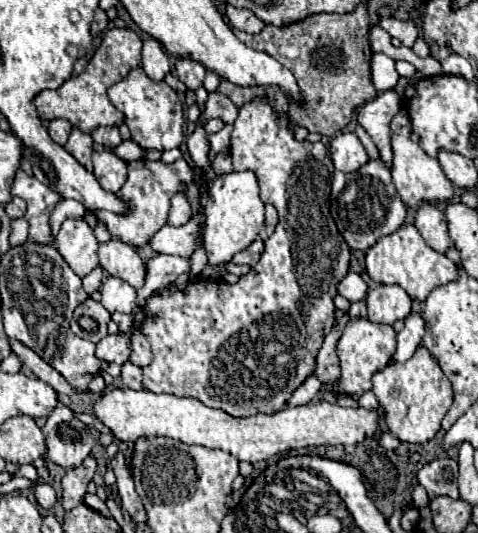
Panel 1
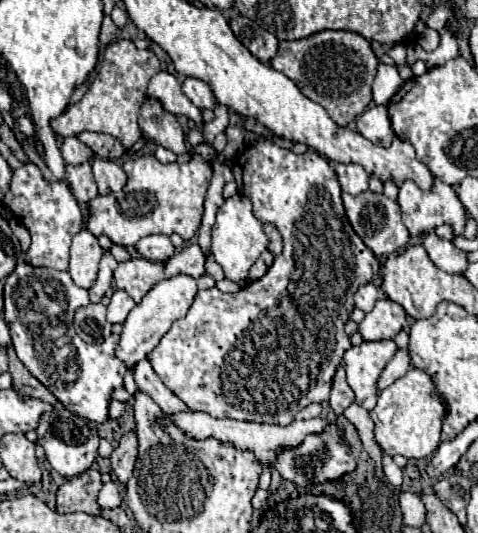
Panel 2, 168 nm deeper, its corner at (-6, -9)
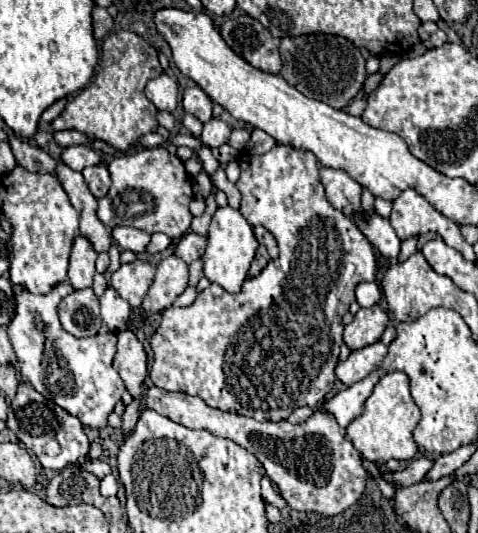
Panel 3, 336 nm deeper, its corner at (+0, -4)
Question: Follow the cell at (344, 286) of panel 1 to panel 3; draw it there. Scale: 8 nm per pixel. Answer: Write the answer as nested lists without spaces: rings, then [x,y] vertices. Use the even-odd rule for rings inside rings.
[[[360,283],[356,287],[356,301],[360,307],[372,307],[380,301],[380,287],[378,283]]]

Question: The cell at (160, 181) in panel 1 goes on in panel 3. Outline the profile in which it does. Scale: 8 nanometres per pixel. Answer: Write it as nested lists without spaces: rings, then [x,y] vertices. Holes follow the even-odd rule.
[[[166,147],[140,149],[130,155],[114,157],[107,165],[112,187],[102,199],[98,217],[112,233],[114,227],[128,225],[148,233],[166,233],[170,239],[180,239],[192,223],[188,205],[192,201],[192,177],[186,173],[184,163],[170,157]]]

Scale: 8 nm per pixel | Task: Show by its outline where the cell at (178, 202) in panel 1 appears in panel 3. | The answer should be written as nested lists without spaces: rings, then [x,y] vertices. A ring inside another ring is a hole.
[[[154,233],[154,235],[152,235],[152,241],[150,241],[150,245],[148,245],[148,253],[164,251],[164,249],[168,249],[168,245],[170,245],[170,237],[168,237],[168,235],[164,235],[164,233]]]

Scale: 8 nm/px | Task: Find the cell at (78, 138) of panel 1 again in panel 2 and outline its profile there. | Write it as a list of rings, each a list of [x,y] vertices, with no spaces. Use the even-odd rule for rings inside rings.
[[[84,162],[82,166],[66,166],[66,182],[70,184],[70,190],[76,196],[80,208],[88,210],[88,202],[98,196],[90,162]]]

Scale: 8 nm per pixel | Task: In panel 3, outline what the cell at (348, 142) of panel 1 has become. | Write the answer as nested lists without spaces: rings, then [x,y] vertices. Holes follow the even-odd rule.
[[[320,167],[320,181],[326,189],[328,201],[344,215],[352,215],[356,209],[360,209],[362,185],[354,181],[348,173],[344,173],[342,169]]]

